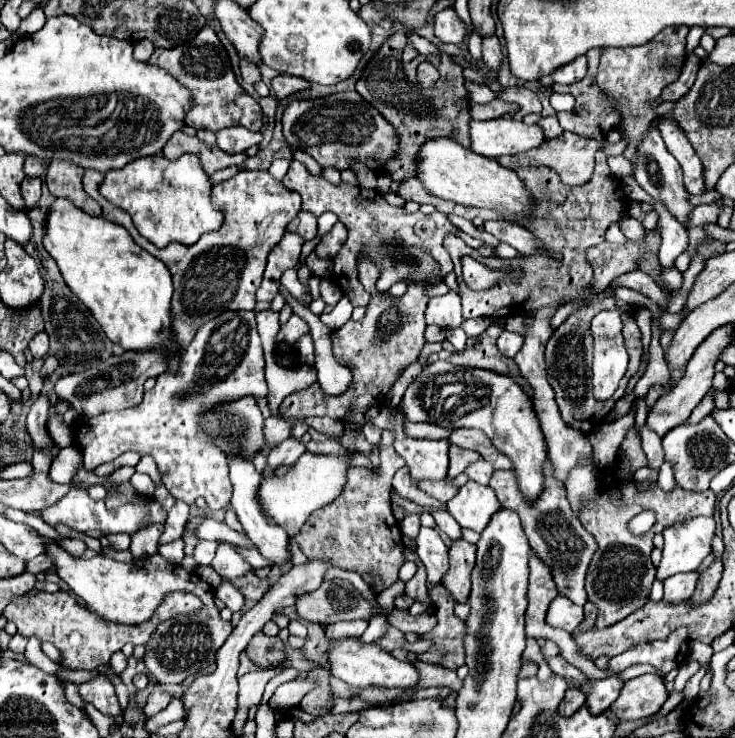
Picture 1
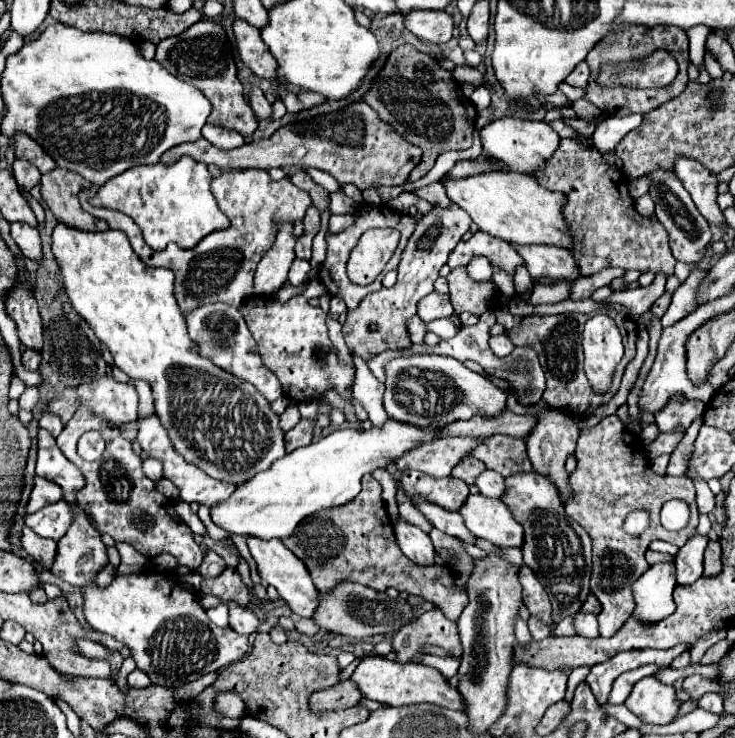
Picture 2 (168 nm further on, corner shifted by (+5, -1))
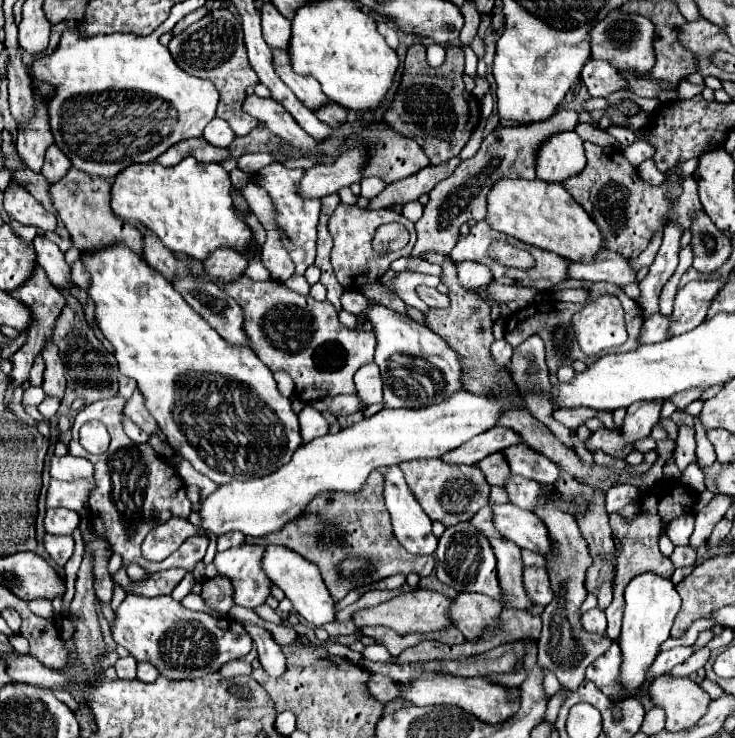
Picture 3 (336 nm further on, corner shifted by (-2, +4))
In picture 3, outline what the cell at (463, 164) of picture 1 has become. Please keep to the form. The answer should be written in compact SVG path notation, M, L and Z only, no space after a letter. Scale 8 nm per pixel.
M503 180L493 186L489 192L489 204L487 204L487 222L507 234L513 236L529 246L537 246L547 252L555 252L557 256L569 260L569 262L595 262L595 256L601 252L601 232L597 224L589 218L589 214L573 200L573 196L567 194L563 184L549 184L541 180Z

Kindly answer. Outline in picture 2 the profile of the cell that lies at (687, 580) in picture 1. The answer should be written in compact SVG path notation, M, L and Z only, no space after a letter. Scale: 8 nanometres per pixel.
M696 533L684 547L680 547L674 559L678 585L692 585L702 577L702 561L704 561L706 545L708 545L708 537Z

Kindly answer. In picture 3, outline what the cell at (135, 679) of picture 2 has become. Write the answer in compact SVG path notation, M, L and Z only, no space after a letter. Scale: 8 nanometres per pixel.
M139 662L139 664L137 664L137 678L139 678L139 680L143 680L143 682L153 682L157 676L159 676L159 672L157 672L151 664L147 664L147 662Z

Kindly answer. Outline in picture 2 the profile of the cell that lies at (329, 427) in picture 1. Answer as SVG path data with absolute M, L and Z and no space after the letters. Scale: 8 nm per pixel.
M288 407L288 409L280 415L280 429L282 429L284 433L288 433L290 427L294 427L294 425L298 423L298 419L300 419L298 407Z

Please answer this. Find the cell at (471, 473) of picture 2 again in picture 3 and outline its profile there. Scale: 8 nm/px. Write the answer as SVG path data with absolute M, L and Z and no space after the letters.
M501 452L491 454L489 458L485 458L485 460L483 460L481 464L477 464L477 466L481 466L481 470L483 470L483 474L489 478L489 484L491 484L491 486L505 486L505 482L507 482L509 476L511 476L509 464L507 464L507 460L505 460L505 456L503 456Z

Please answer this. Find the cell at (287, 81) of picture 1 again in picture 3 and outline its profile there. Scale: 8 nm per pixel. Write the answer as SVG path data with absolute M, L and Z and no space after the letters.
M331 102L329 106L325 106L325 110L315 110L321 118L325 120L329 126L339 126L341 122L347 122L347 110L343 106L335 106L335 102Z

